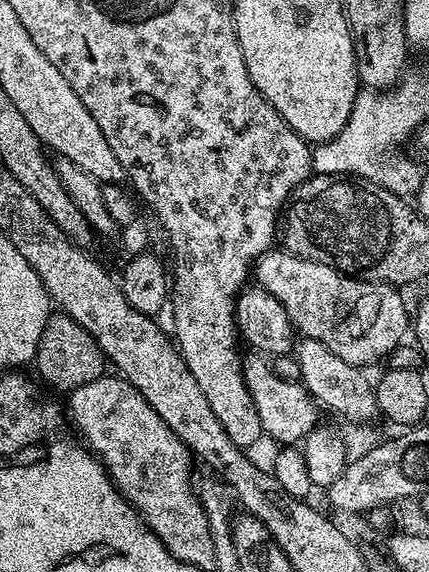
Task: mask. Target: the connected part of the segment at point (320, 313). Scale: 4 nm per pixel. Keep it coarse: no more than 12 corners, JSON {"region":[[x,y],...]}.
{"region":[[269,250],[255,283],[305,338],[359,368],[410,312],[395,285]]}

